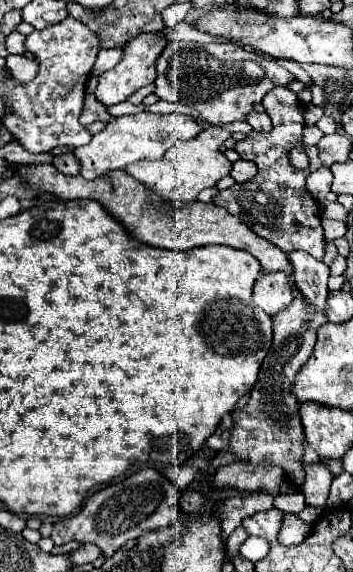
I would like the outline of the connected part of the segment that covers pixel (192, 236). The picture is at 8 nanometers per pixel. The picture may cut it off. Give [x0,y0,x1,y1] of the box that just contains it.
[17,165,303,299]

